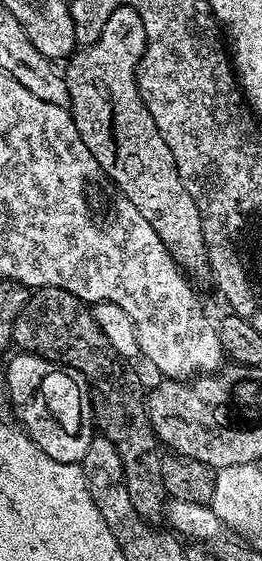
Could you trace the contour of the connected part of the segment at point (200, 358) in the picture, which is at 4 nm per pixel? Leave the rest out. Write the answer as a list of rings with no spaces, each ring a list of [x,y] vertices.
[[[122,198],[116,201],[115,232],[106,232],[98,219],[91,224],[91,272],[86,277],[91,284],[91,292],[86,296],[86,301],[91,304],[113,302],[133,318],[140,353],[153,360],[163,378],[187,380],[200,374],[218,373],[225,363],[225,353],[216,325],[213,320],[211,324],[210,318],[203,313],[203,304],[191,289],[192,281],[185,275],[184,269],[175,263],[157,230],[153,230],[153,226],[149,226],[149,222],[137,214],[137,206]]]

